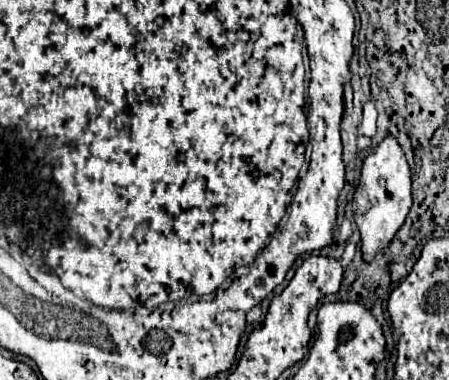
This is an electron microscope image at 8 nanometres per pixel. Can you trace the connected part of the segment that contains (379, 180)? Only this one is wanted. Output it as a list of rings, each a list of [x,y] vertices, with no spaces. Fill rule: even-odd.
[[[385,137],[381,145],[365,157],[361,169],[361,181],[355,189],[353,211],[355,223],[361,233],[361,251],[363,259],[369,263],[373,257],[391,243],[393,235],[403,225],[411,209],[411,171],[405,159],[405,153],[395,137]]]

